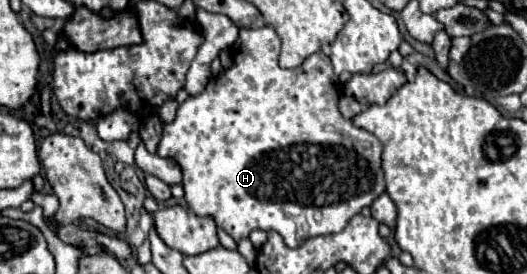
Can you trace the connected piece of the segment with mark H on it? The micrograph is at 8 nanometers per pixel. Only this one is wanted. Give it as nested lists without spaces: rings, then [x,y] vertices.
[[[265,25],[261,29],[241,29],[239,39],[231,47],[233,67],[223,71],[215,79],[211,79],[203,93],[199,93],[197,97],[187,97],[187,101],[179,105],[175,121],[163,125],[163,137],[161,137],[157,153],[159,153],[159,157],[171,157],[179,163],[179,167],[183,171],[185,199],[187,199],[187,203],[189,203],[189,207],[193,209],[195,215],[211,217],[217,223],[217,227],[227,231],[235,241],[241,241],[243,237],[249,237],[249,233],[253,229],[261,229],[261,231],[277,231],[277,233],[281,233],[281,237],[285,239],[285,243],[289,247],[297,247],[301,241],[295,237],[295,221],[293,221],[295,217],[303,215],[309,223],[309,231],[307,231],[305,239],[307,237],[317,237],[317,235],[339,233],[349,223],[349,219],[353,215],[361,213],[363,207],[371,205],[385,191],[385,181],[383,181],[383,169],[381,169],[381,143],[379,143],[379,139],[373,133],[369,133],[361,127],[355,127],[353,121],[343,119],[343,115],[337,109],[337,99],[339,99],[339,93],[341,93],[341,81],[333,73],[331,59],[325,53],[319,51],[319,53],[313,53],[311,57],[307,57],[295,69],[281,69],[277,65],[279,47],[281,47],[281,39],[277,37],[277,33],[271,25]]]

